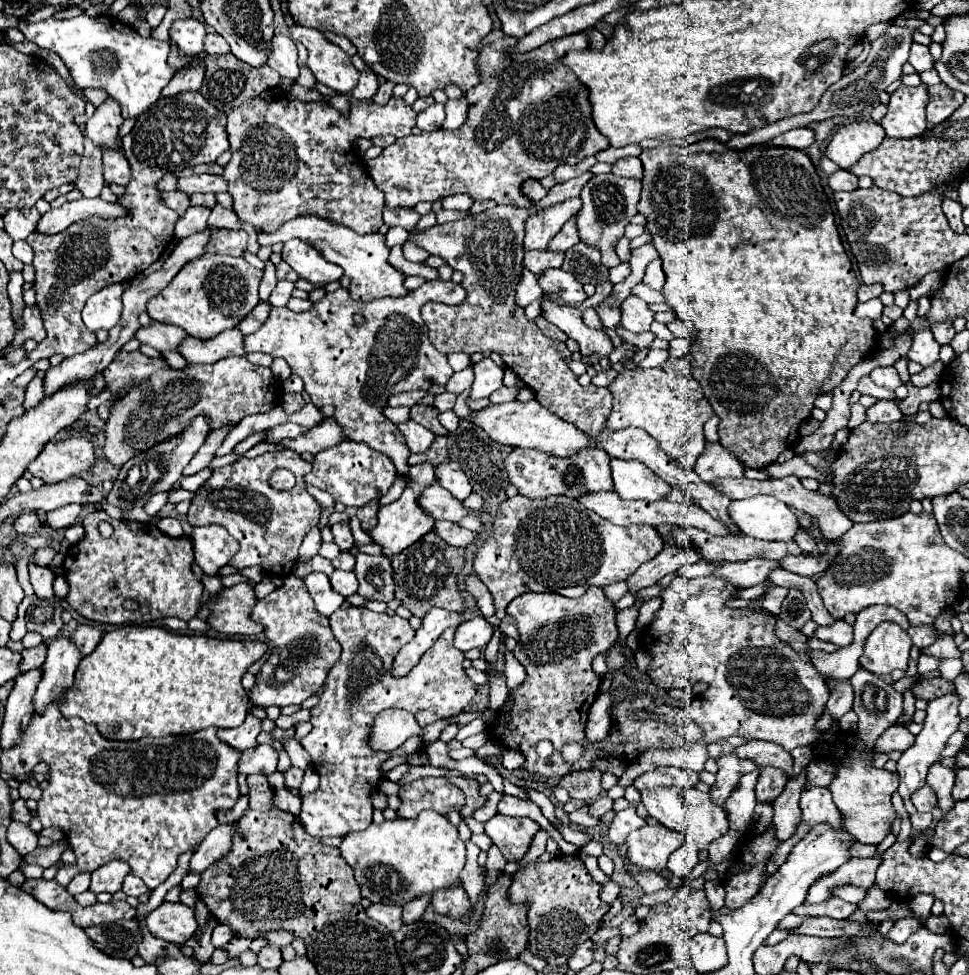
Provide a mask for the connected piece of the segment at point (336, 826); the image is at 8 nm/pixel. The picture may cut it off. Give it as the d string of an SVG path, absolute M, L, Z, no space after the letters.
M351 604L341 606L329 620L335 638L343 646L343 654L327 676L319 704L311 708L309 722L313 724L313 730L299 740L313 760L313 770L321 776L319 790L301 800L303 806L299 814L305 832L315 838L345 836L355 830L365 830L373 822L371 796L387 778L381 764L391 756L407 756L423 748L423 738L409 738L395 752L373 750L369 744L371 726L381 710L409 710L417 716L419 726L425 728L435 720L451 718L461 712L477 690L477 686L463 672L463 652L453 646L455 630L445 630L417 662L417 668L397 678L391 674L395 656L401 646L411 642L415 636L409 620Z

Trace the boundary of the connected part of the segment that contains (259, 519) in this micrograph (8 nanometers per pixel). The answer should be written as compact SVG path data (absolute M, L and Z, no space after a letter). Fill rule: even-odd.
M281 448L267 452L253 460L239 458L231 466L213 470L211 478L195 492L189 510L191 526L221 524L239 542L239 552L233 556L231 566L243 570L247 566L259 566L265 572L289 576L297 564L297 548L313 526L319 522L321 506L307 492L303 476L311 470L297 452ZM287 468L295 474L297 486L293 490L275 490L269 478L275 470Z

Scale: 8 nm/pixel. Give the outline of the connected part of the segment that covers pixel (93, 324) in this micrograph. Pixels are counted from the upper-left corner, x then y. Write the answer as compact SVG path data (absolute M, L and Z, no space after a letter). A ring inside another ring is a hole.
M111 284L99 292L95 292L85 308L83 308L83 322L91 332L97 330L111 330L121 322L123 314L123 284Z

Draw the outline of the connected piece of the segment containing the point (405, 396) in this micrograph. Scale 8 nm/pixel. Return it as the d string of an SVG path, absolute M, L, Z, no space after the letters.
M419 390L419 392L403 392L403 394L395 394L393 398L389 398L389 406L415 406L427 392Z

